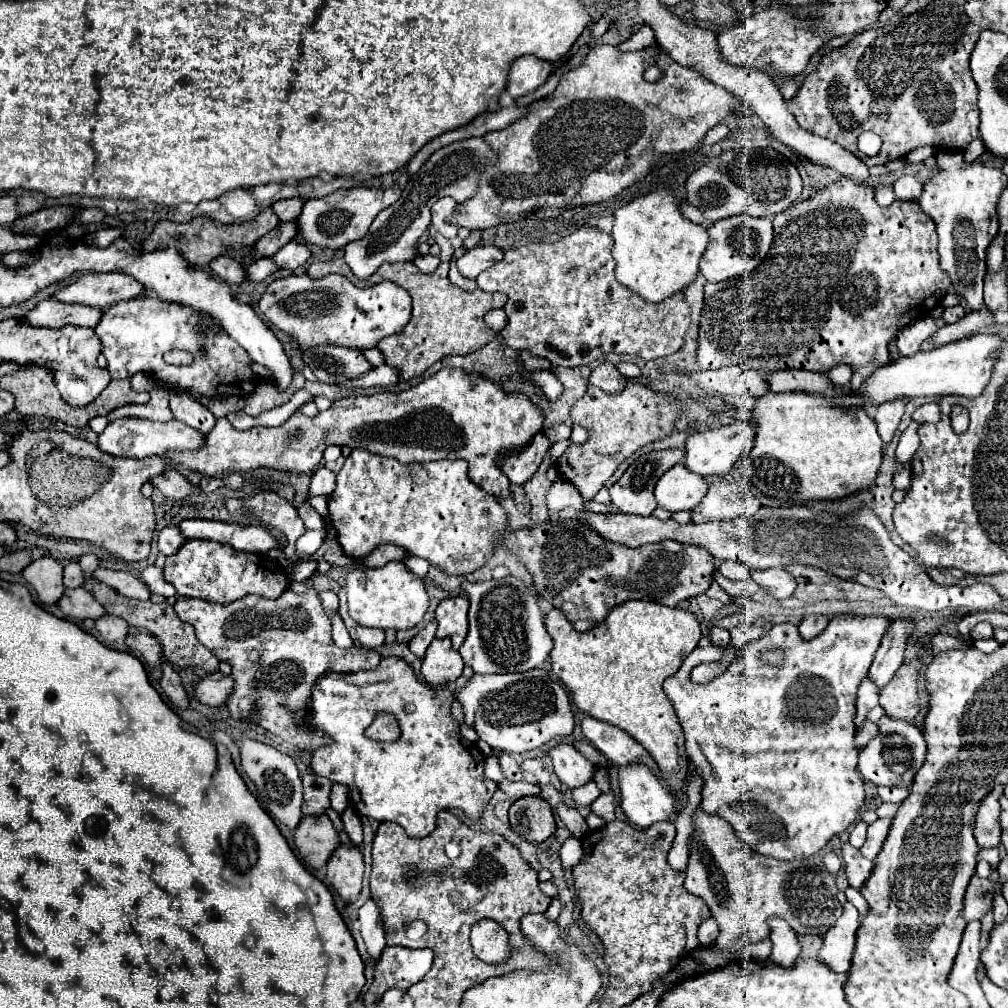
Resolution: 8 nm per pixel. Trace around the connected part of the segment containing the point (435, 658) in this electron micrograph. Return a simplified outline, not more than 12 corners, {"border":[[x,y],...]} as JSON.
{"border":[[434,639],[422,661],[430,685],[462,675],[464,663],[450,639]]}

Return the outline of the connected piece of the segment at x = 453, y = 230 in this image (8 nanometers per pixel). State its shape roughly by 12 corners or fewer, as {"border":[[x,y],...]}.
{"border":[[442,197],[432,207],[432,225],[444,237],[456,237],[450,223],[456,209],[452,197]]}

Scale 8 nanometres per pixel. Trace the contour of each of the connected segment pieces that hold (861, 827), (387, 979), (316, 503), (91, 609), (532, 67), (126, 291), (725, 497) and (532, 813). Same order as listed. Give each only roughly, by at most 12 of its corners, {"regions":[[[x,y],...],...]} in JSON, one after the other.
{"regions":[[[866,823],[850,831],[850,845],[860,849],[866,841]],[[384,947],[364,1003],[406,991],[432,969],[430,949]],[[306,497],[324,519],[328,513],[326,497]],[[84,587],[66,589],[60,611],[72,619],[98,619],[106,611]],[[520,57],[506,91],[518,99],[552,73],[548,61]],[[84,273],[52,299],[108,307],[146,289],[134,277]],[[714,481],[692,523],[748,517],[760,499],[738,483]],[[534,795],[512,803],[510,825],[530,843],[556,831],[550,803]]]}

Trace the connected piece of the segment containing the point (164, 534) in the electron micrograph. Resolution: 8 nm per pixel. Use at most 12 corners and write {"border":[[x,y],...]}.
{"border":[[176,525],[158,533],[158,549],[174,555],[186,539]]}

